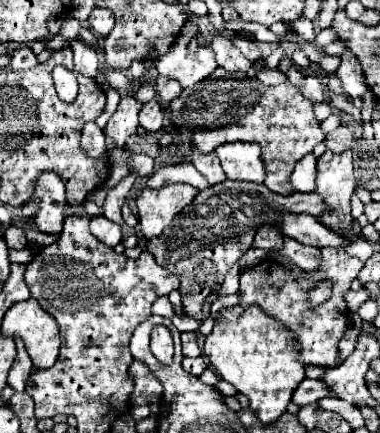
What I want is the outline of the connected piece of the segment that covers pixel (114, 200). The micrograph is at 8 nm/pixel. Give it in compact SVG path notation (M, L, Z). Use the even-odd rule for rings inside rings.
M130 171L114 189L108 191L108 197L106 197L106 203L104 203L104 215L110 219L110 221L116 221L116 223L124 223L122 221L122 215L120 215L120 209L124 205L124 199L128 197L128 191L132 189L134 181L138 179L138 173L136 171Z

